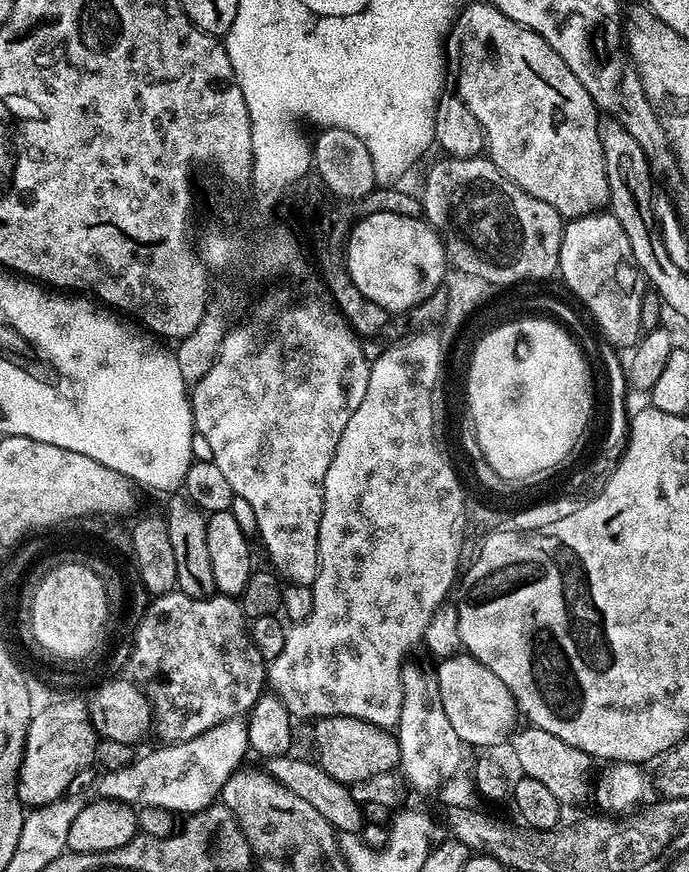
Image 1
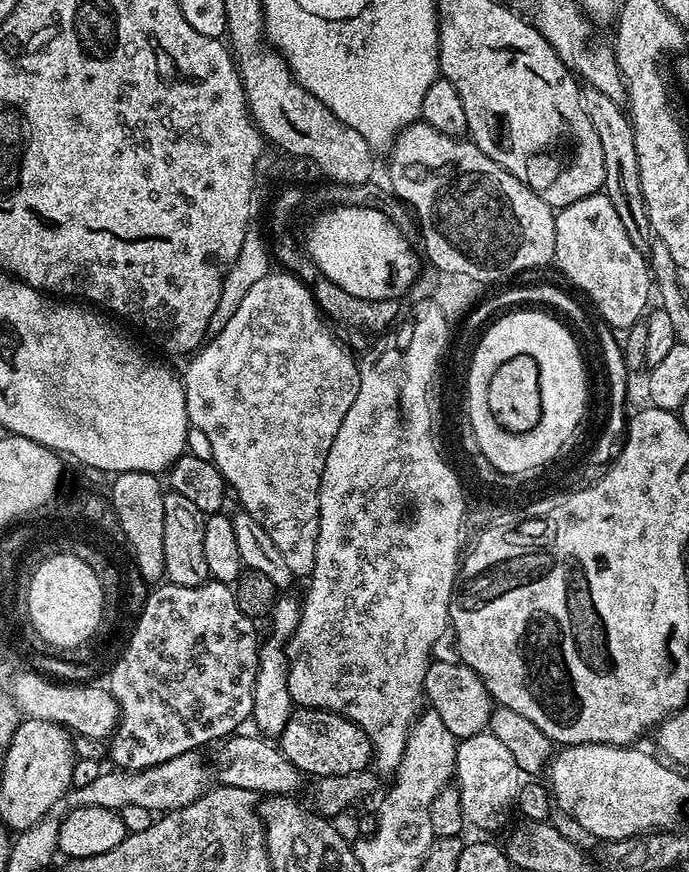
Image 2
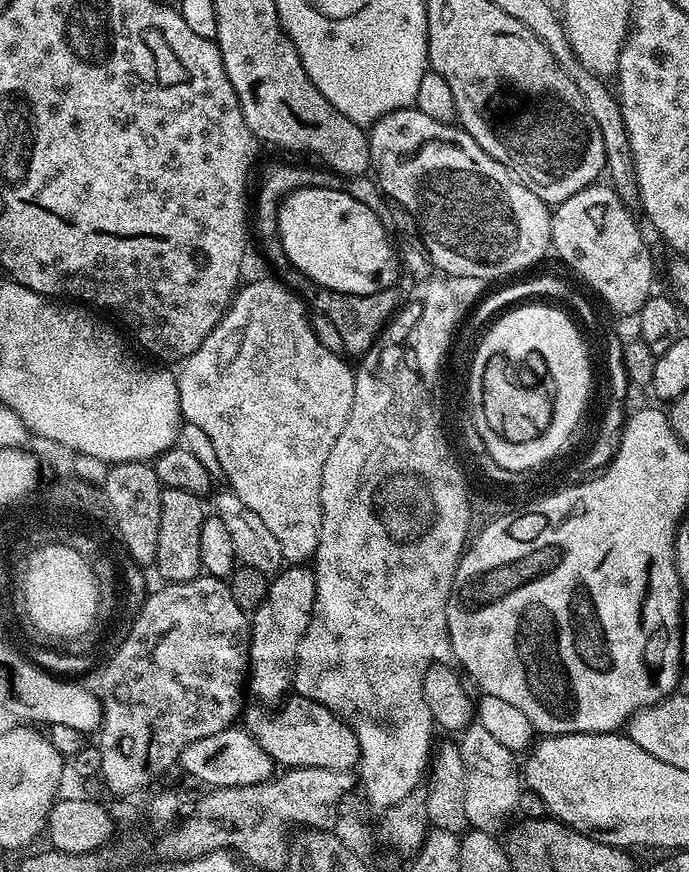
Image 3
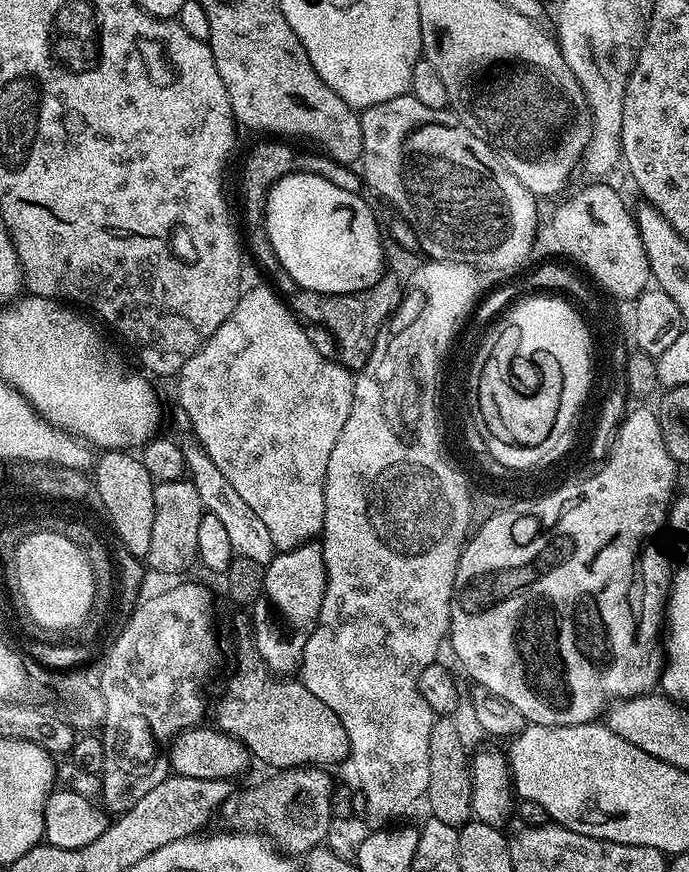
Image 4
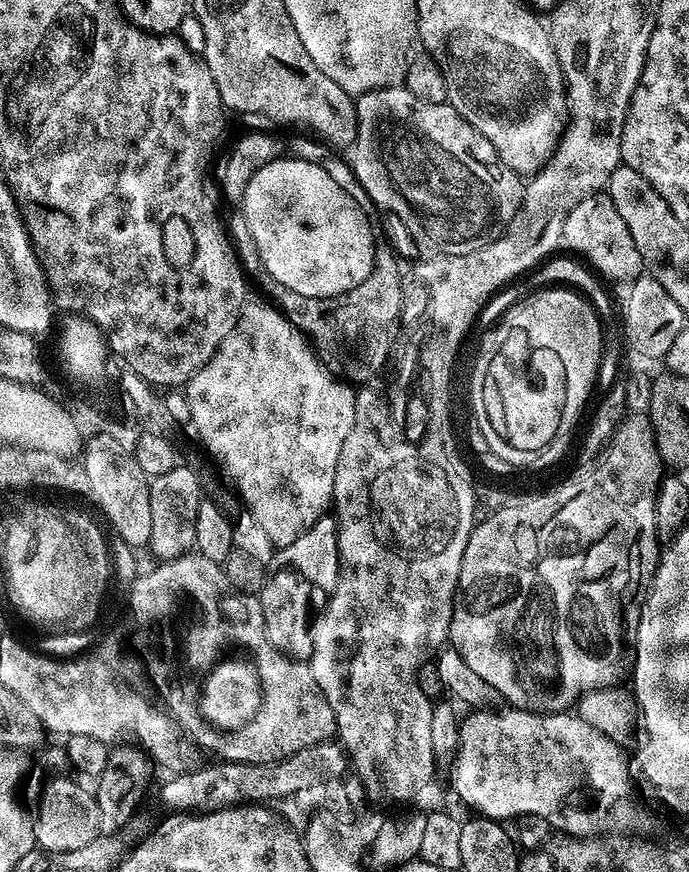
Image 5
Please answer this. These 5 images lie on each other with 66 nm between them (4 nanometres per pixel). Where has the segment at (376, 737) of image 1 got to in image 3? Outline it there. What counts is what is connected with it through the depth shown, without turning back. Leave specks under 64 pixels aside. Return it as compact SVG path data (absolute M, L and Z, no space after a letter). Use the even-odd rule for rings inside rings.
M292 694L279 705L278 710L255 707L247 709L246 727L258 746L262 746L266 754L270 754L273 765L282 764L285 769L325 767L326 770L344 772L359 765L360 747L354 730L350 730L348 723L335 716L326 706L305 696Z

